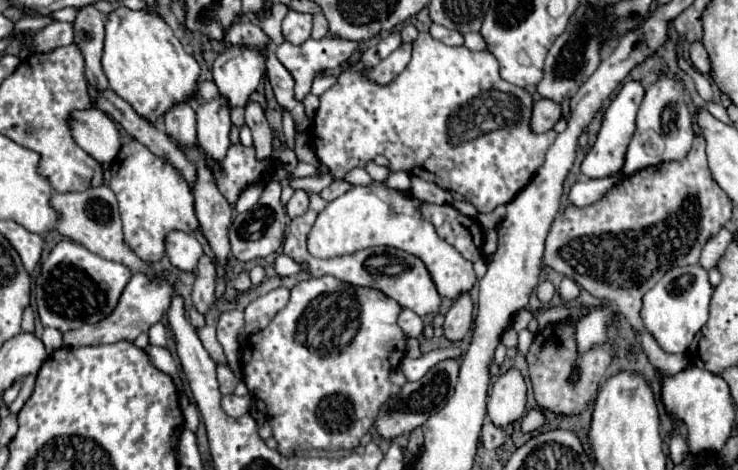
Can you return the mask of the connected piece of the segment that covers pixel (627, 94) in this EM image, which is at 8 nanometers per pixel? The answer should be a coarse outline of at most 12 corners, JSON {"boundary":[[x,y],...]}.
{"boundary":[[621,87],[603,115],[583,175],[623,171],[645,87]]}

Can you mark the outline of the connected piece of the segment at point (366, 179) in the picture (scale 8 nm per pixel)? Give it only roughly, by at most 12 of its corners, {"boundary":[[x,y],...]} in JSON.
{"boundary":[[353,169],[345,179],[353,185],[373,185],[365,169]]}

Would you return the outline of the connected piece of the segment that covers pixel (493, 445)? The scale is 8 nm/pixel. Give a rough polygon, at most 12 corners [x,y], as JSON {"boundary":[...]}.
{"boundary":[[491,421],[483,423],[481,443],[485,449],[497,449],[505,441],[505,431]]}

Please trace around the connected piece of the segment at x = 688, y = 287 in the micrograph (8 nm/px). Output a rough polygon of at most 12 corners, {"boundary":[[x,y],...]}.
{"boundary":[[701,265],[673,267],[645,293],[643,323],[685,353],[709,317]]}

